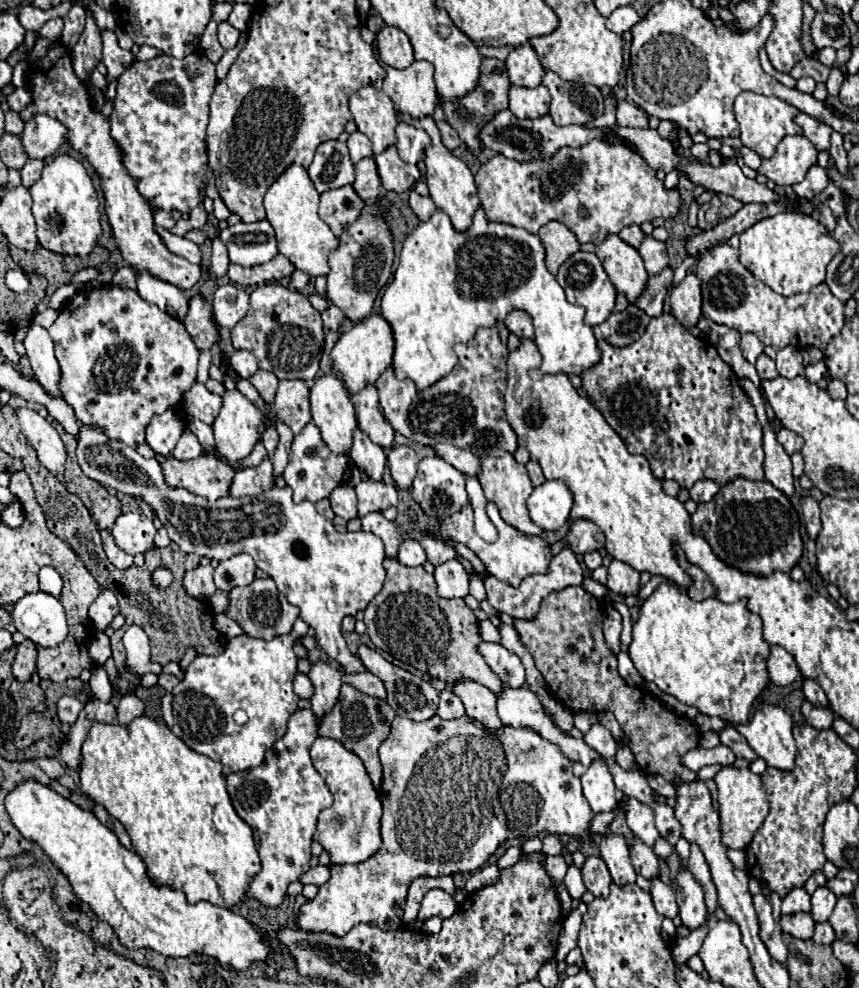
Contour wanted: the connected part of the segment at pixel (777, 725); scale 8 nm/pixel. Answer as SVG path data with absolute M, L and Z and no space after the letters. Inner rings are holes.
M763 703L755 711L751 723L737 725L737 731L749 741L767 767L791 771L795 767L795 741L791 727L793 721L781 707Z

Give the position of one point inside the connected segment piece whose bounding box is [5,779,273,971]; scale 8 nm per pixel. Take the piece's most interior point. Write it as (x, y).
(112, 879)

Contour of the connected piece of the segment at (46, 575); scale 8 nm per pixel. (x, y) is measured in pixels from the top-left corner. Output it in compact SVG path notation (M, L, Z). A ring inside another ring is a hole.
M43 567L39 571L39 589L45 591L45 593L51 593L53 597L59 597L61 593L61 587L63 587L63 581L59 577L59 573L53 569L53 567Z

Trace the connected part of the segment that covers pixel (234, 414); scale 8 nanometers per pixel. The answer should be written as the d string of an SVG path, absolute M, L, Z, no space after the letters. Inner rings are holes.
M237 389L223 393L223 407L213 423L219 459L227 465L243 461L259 441L261 415Z

